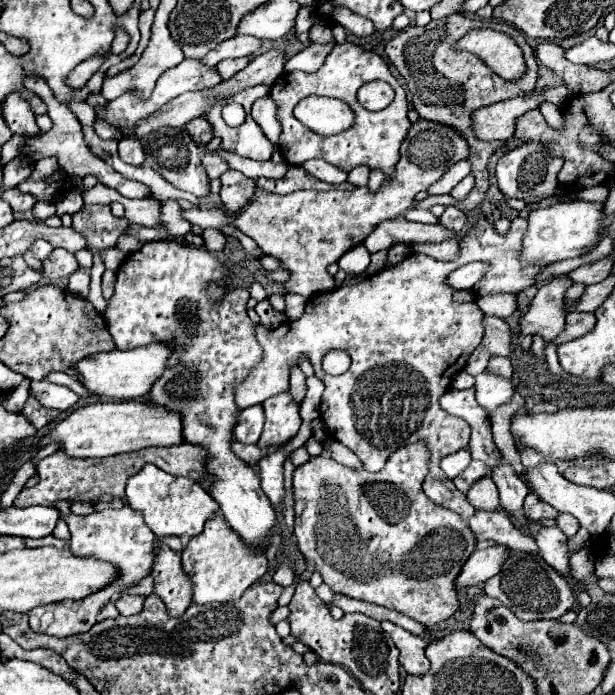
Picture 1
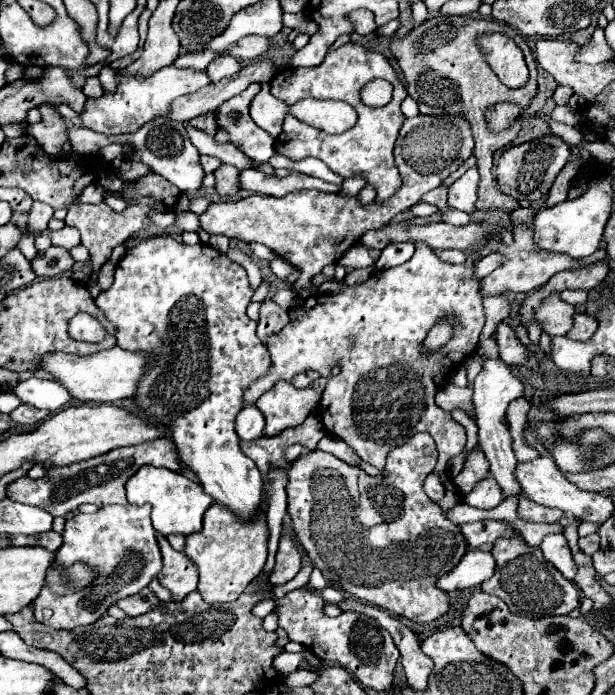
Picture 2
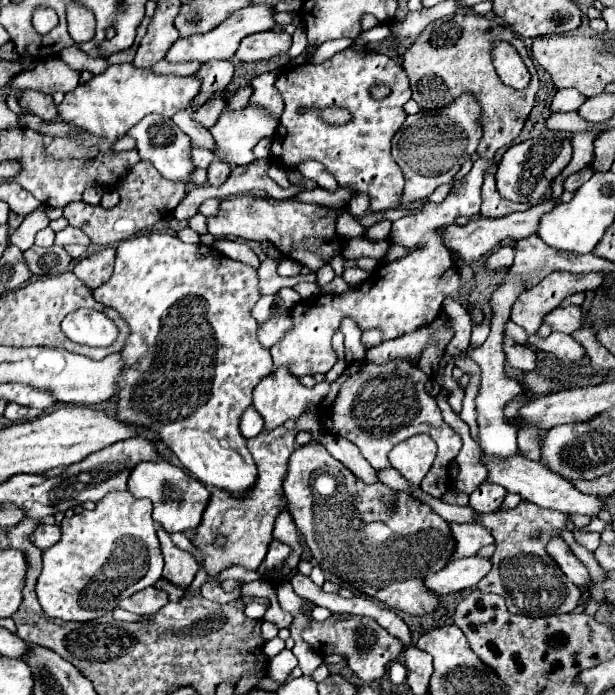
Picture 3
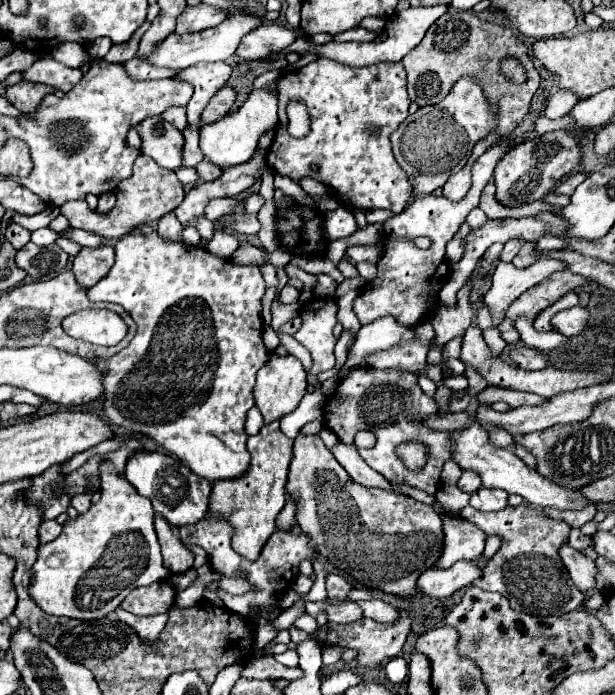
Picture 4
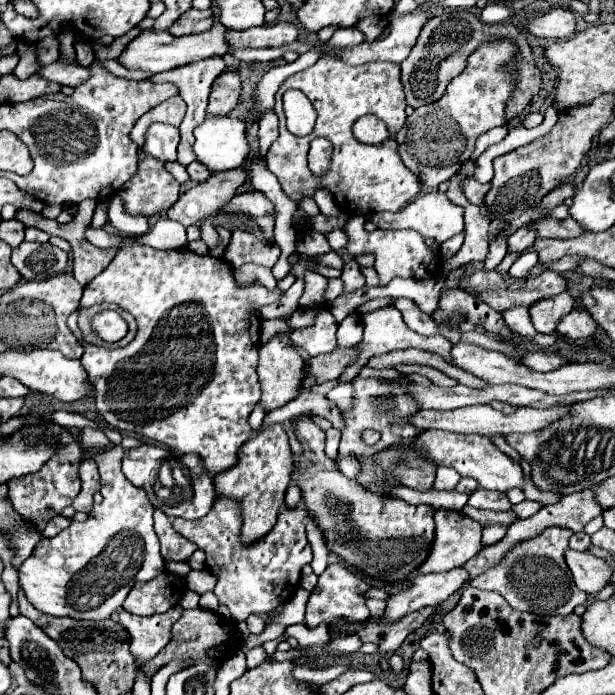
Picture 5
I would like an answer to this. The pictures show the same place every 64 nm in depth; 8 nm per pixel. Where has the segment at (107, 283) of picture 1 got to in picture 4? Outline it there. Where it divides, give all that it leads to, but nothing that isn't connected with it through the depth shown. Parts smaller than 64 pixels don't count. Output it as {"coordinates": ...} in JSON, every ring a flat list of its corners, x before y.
{"coordinates":[[100,246,100,248,82,248,82,252,74,258,74,276,84,288,92,288,100,282,114,264,114,248]]}

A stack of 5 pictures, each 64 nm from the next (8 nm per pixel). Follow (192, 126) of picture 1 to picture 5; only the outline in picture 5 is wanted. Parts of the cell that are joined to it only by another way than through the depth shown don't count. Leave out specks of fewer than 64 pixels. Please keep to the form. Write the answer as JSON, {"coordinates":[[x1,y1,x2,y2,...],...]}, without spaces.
{"coordinates":[[226,70,212,86,210,104,208,104,206,114,208,116,226,116,226,114,230,114,234,110,234,106,238,104,240,90,242,90,242,84,240,84,238,72]]}

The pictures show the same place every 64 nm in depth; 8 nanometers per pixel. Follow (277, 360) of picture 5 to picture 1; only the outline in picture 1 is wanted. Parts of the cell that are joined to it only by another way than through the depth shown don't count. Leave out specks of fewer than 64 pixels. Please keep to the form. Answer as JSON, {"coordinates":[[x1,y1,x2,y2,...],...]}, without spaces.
{"coordinates":[[290,392,272,396,264,402,264,430,258,440,260,448,280,448,280,444,290,442,302,424,300,406,292,400]]}

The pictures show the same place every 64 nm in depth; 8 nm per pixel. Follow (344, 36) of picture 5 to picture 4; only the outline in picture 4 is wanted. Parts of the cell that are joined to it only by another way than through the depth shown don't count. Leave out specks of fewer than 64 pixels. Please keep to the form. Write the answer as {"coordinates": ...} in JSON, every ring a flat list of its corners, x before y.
{"coordinates":[[356,28,356,30,348,30,348,32,344,32,344,34,340,34,340,36,336,36,334,40,338,40,338,42,372,42,372,40,376,40,378,38,378,34,376,32,372,32,372,30,366,30,366,28]]}

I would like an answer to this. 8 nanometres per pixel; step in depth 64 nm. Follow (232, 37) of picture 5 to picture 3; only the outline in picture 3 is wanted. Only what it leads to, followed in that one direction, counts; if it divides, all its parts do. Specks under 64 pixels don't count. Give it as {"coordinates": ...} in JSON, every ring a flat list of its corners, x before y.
{"coordinates":[[282,30,260,32,244,38,236,50,236,58,242,62,258,62,272,58,274,54,288,52,292,45,292,36]]}

